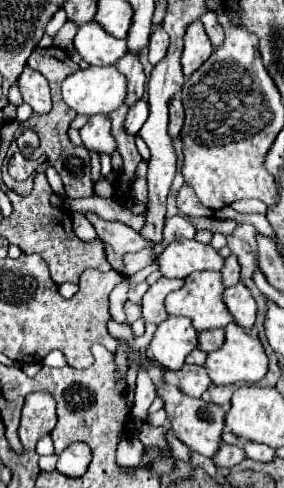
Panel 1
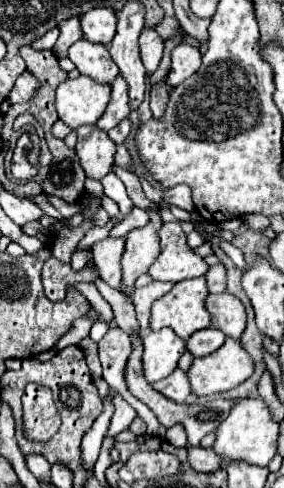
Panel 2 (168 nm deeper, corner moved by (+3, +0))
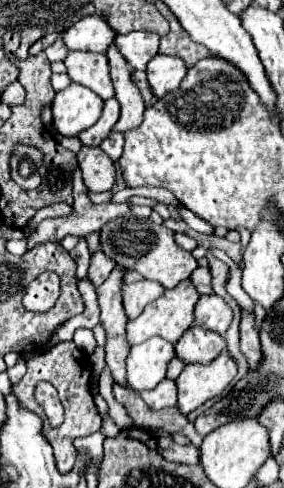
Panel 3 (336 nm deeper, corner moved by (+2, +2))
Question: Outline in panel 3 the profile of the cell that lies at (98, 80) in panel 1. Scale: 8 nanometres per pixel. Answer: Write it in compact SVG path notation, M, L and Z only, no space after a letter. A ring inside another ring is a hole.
M72 83L52 101L52 125L64 137L76 137L82 129L94 125L102 113L104 101L88 87Z

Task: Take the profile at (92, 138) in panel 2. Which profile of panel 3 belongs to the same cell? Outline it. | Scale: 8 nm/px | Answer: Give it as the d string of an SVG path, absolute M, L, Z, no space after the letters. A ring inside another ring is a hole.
M82 147L78 151L78 167L90 193L108 191L114 185L114 163L100 147Z

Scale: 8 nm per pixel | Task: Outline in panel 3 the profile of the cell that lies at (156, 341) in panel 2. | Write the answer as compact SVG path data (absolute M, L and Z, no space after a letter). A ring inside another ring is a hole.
M160 337L134 345L126 359L126 387L136 393L154 389L166 377L166 367L172 357L174 345Z

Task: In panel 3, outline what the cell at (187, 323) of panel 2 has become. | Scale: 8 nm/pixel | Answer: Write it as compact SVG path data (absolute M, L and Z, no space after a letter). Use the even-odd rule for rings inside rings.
M186 279L182 283L178 283L174 289L170 291L164 291L162 297L158 297L156 301L152 301L150 305L146 305L146 309L134 319L134 321L128 321L128 329L126 329L126 341L128 345L138 345L150 337L162 337L170 343L176 343L182 333L192 325L194 321L194 305L198 301L198 293L194 289L194 285Z

